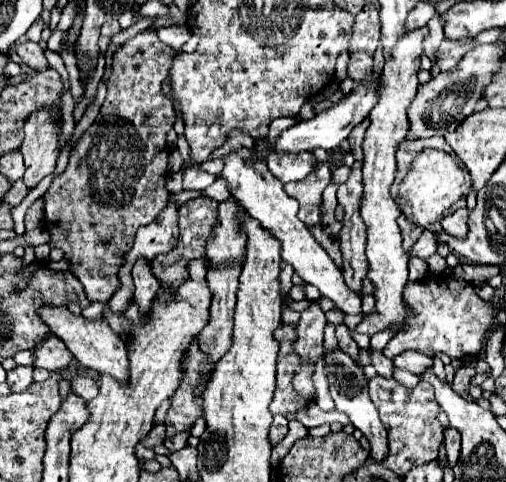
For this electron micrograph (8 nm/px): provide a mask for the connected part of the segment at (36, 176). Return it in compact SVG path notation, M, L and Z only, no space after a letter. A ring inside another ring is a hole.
M38 110L24 126L24 142L20 146L26 174L24 184L28 190L36 188L36 184L54 172L58 160L58 138L60 138L60 118L50 114L48 110Z

